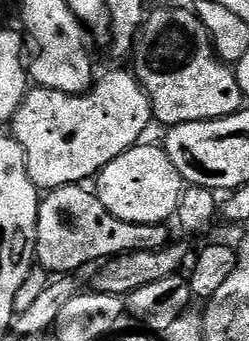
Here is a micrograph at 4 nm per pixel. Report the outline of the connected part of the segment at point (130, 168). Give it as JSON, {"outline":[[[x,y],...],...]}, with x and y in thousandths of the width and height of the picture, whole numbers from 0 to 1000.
{"outline":[[[550,419],[406,496],[378,531],[386,581],[474,642],[542,660],[659,660],[707,630],[747,534],[639,422]]]}

